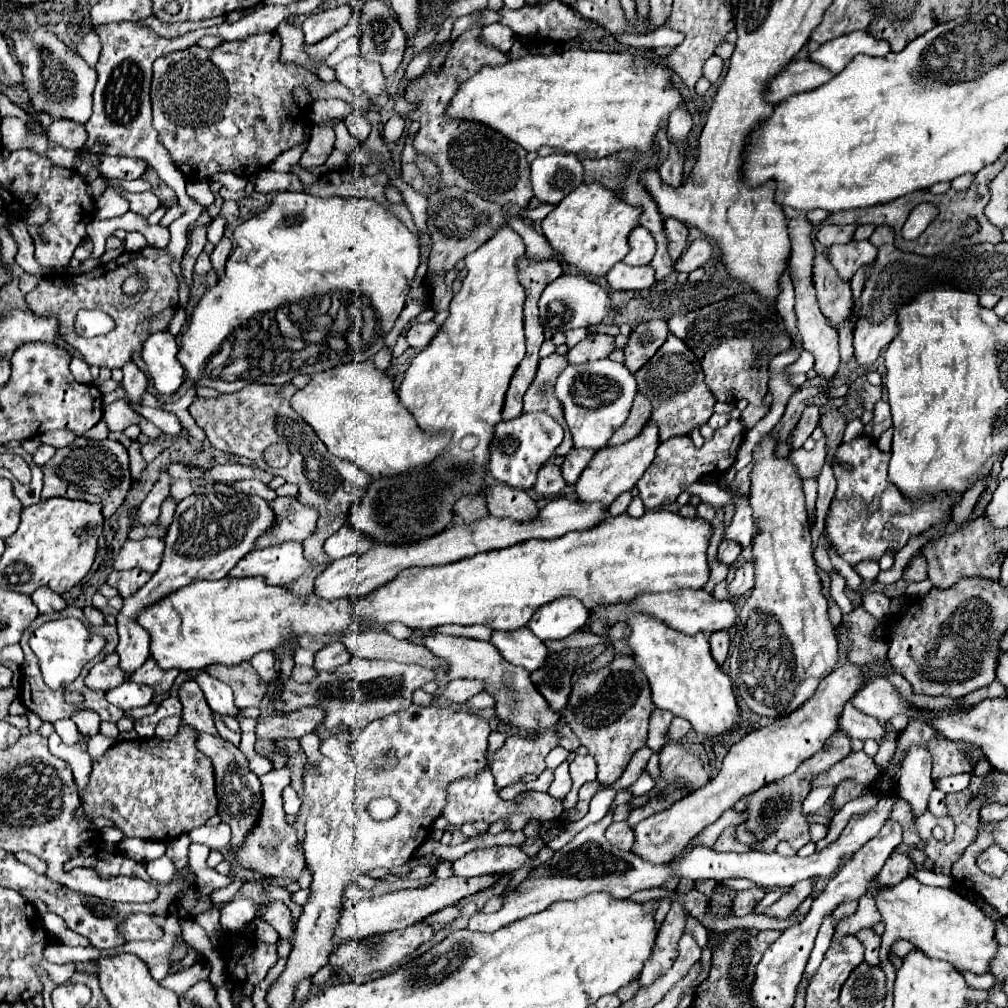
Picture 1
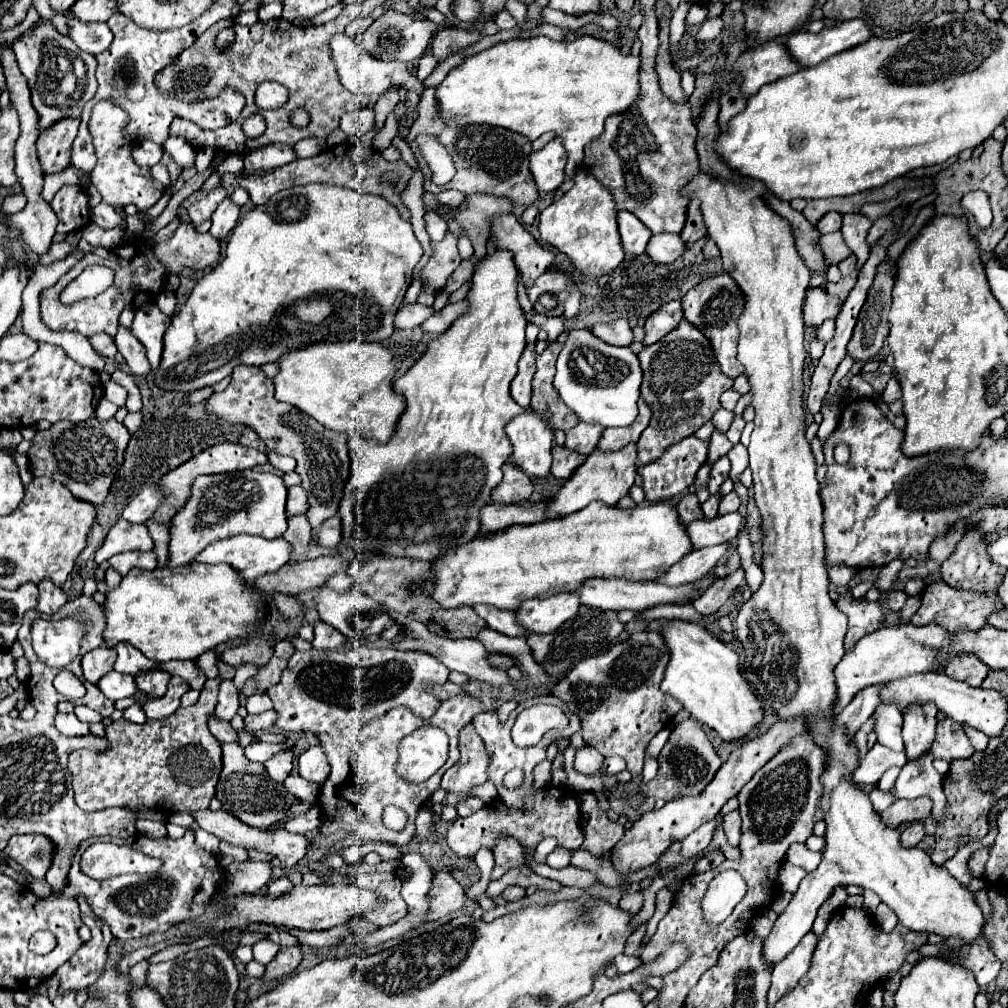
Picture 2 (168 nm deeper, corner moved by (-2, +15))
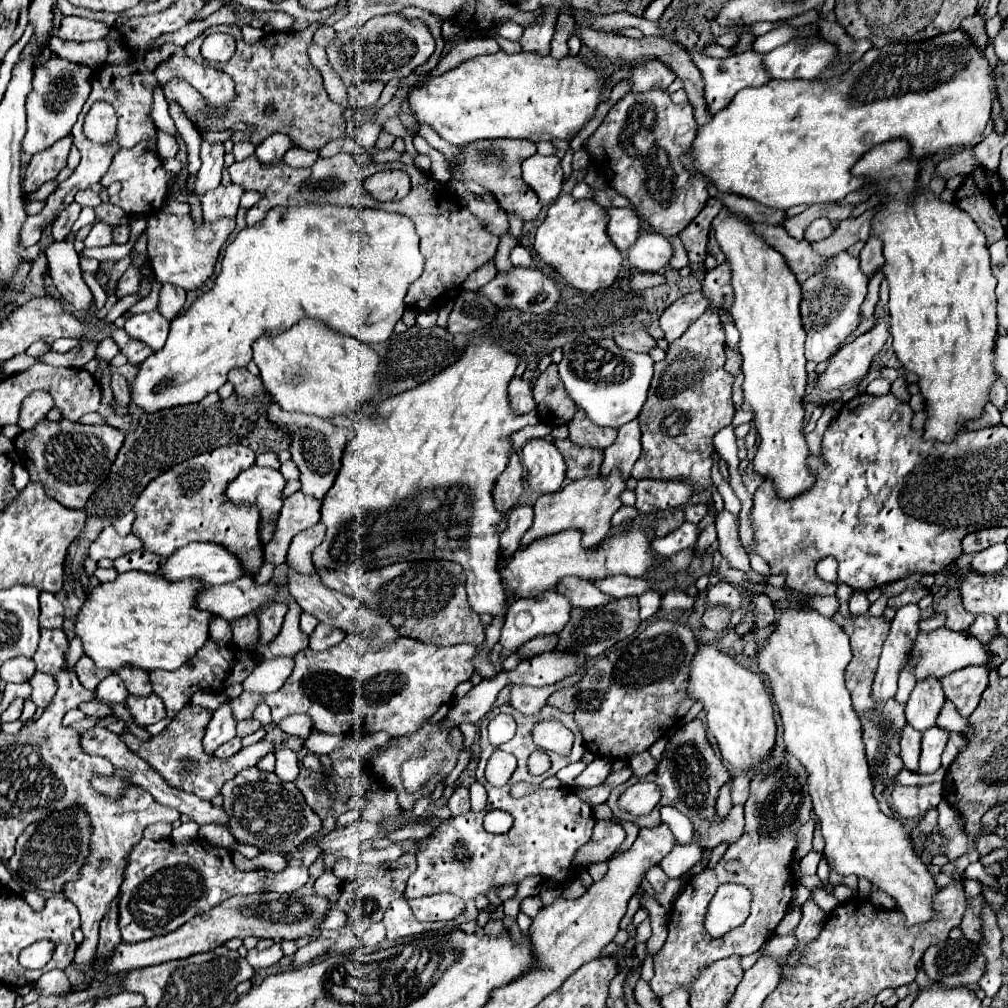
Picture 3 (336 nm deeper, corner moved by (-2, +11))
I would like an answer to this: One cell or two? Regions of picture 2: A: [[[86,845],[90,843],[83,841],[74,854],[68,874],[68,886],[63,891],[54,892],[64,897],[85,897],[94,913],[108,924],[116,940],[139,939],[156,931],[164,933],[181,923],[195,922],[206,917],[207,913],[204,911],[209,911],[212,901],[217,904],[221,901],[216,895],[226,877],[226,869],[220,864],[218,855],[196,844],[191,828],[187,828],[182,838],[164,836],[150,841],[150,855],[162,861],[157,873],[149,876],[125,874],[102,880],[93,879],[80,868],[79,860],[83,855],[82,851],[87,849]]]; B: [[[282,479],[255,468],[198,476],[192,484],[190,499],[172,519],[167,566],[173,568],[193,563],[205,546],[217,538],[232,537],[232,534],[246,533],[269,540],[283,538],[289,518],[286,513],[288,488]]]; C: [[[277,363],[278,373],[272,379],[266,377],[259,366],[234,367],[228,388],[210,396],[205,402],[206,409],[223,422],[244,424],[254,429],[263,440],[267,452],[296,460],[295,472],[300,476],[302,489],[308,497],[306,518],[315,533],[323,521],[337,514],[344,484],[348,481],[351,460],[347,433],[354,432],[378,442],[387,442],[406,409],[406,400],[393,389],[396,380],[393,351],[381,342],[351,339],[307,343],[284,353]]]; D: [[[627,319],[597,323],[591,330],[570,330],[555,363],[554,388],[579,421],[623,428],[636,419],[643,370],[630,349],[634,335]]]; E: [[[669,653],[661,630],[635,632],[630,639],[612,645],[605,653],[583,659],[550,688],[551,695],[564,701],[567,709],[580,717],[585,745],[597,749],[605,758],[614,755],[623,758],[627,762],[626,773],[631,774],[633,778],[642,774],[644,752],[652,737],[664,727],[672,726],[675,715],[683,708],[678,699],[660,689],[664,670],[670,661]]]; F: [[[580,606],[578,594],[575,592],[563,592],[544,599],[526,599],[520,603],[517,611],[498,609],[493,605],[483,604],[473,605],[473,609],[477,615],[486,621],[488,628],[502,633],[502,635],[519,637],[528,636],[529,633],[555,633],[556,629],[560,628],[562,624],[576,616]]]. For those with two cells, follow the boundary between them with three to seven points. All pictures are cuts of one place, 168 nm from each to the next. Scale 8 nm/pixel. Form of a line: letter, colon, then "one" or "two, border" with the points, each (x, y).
A: one
B: one
C: two, border (272, 379), (274, 396), (278, 400), (293, 404), (327, 428), (346, 433)
D: two, border (591, 329), (594, 334), (605, 342), (612, 345), (629, 346)
E: one
F: two, border (515, 611), (515, 621), (529, 632)

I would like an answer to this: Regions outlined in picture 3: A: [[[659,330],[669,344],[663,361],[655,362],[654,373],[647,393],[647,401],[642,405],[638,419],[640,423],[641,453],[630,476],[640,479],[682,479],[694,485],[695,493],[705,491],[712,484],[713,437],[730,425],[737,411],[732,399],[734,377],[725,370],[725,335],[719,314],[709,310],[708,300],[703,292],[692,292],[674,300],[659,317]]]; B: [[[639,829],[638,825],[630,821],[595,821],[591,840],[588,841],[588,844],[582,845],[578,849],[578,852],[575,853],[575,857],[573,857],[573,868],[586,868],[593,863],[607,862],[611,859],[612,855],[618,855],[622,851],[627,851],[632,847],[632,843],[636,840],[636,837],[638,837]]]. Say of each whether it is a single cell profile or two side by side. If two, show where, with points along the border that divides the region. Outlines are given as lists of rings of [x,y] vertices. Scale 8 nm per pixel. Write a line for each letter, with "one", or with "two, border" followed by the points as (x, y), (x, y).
A: two, border (708, 310), (700, 315), (682, 334), (668, 343)
B: two, border (620, 822), (625, 836), (614, 854)

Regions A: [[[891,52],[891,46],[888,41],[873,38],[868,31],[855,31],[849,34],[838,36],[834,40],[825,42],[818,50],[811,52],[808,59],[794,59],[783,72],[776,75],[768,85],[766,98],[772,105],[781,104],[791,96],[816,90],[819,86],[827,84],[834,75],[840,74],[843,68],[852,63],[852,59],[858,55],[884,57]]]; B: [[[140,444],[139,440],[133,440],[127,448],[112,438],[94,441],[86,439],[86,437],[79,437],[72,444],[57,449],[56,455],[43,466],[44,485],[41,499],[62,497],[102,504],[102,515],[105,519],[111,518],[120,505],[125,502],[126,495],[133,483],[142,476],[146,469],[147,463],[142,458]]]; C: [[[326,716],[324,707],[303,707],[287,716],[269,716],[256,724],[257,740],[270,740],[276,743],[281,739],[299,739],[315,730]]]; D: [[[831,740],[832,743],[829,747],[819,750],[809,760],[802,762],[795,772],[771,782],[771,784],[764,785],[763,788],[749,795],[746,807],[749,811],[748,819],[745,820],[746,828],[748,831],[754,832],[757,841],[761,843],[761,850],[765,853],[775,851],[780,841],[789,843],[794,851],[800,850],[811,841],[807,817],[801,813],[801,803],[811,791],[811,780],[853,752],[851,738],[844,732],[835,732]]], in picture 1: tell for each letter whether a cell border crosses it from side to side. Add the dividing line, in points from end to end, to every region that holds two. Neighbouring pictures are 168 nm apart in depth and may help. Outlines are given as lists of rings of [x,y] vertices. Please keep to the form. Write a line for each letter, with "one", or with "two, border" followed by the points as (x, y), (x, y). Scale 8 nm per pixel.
A: two, border (809, 59), (827, 67), (834, 74)
B: two, border (128, 448), (128, 468), (134, 481)
C: one
D: one

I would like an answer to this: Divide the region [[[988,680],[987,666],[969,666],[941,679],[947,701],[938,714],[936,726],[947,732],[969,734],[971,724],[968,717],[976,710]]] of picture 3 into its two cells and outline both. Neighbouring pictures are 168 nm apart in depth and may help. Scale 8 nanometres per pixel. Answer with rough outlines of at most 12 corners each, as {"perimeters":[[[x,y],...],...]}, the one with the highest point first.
{"perimeters":[[[969,666],[941,679],[947,701],[969,717],[989,667]],[[945,701],[936,726],[965,735],[970,721],[952,701]]]}

